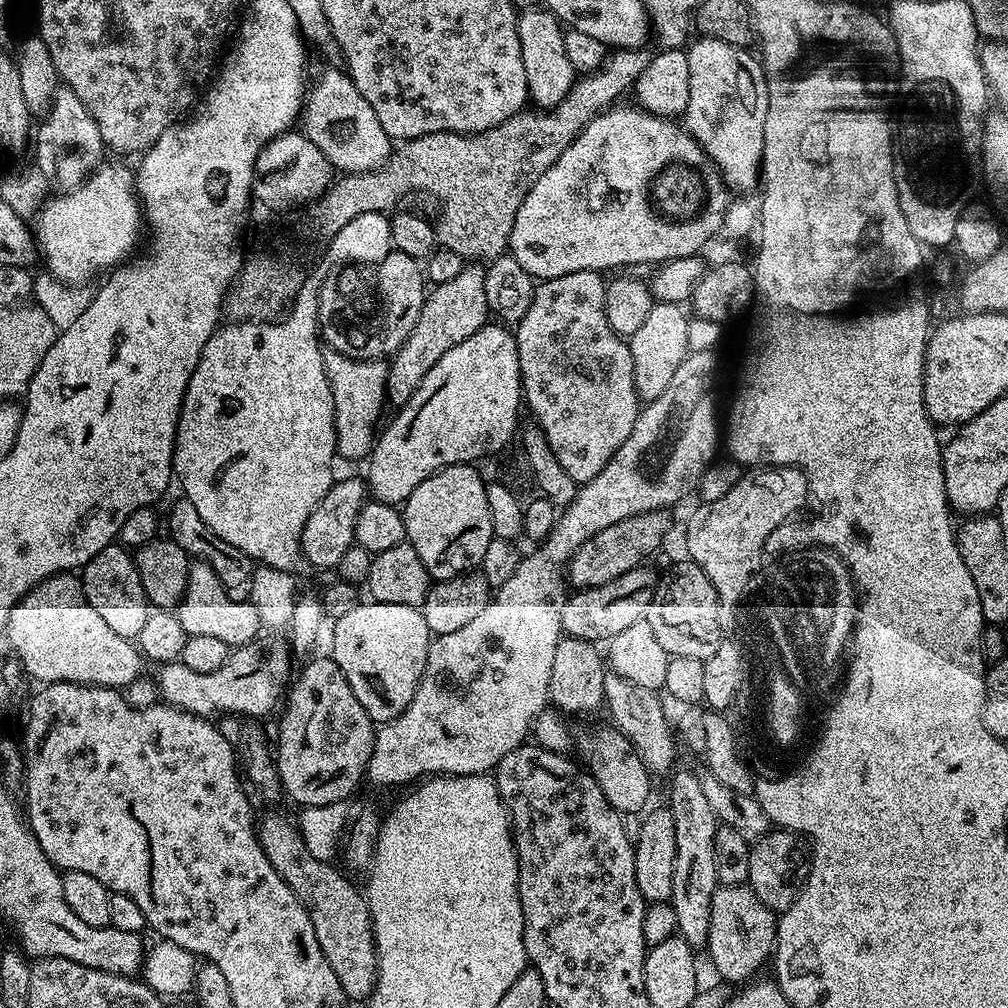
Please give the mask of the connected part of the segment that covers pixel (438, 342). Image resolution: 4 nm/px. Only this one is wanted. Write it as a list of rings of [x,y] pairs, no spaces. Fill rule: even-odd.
[[[480,262],[465,263],[464,269],[450,282],[435,285],[425,295],[424,305],[418,314],[418,322],[410,334],[410,338],[396,351],[388,364],[387,399],[393,405],[405,404],[422,386],[426,374],[430,374],[430,366],[446,354],[446,350],[454,350],[458,342],[466,342],[470,334],[489,323],[490,313],[486,302],[484,281],[485,265]]]

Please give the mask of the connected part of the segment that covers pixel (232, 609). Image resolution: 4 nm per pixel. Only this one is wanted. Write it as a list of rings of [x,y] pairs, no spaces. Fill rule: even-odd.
[[[196,562],[189,567],[184,597],[174,611],[188,637],[198,634],[213,636],[221,642],[226,642],[229,649],[251,644],[262,632],[258,610],[254,610],[248,600],[232,600],[228,597],[228,591],[224,589],[222,582],[218,582],[218,574],[214,574],[208,564]]]

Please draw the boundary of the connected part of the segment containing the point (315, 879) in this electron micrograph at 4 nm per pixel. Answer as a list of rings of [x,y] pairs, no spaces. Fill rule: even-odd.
[[[270,812],[257,823],[257,836],[267,860],[310,915],[314,934],[318,934],[318,946],[330,962],[349,1001],[367,1001],[376,984],[376,939],[372,933],[372,918],[368,902],[363,894],[330,862],[312,856],[297,825],[280,812]]]

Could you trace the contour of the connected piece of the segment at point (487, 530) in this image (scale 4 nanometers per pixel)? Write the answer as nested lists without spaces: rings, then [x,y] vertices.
[[[452,464],[443,468],[426,478],[402,505],[407,543],[414,546],[433,581],[449,580],[479,569],[494,539],[490,502],[486,502],[488,484],[476,468],[479,467],[472,464]]]

